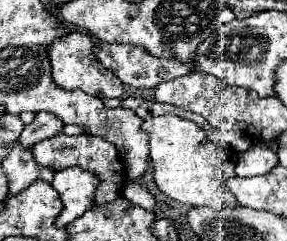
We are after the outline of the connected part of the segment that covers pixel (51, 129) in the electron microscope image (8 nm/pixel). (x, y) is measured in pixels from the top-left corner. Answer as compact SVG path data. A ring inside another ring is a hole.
M36 113L34 121L30 125L24 127L22 135L20 135L20 143L26 147L34 147L36 143L56 137L58 133L62 133L64 123L60 119L56 119L50 113Z

